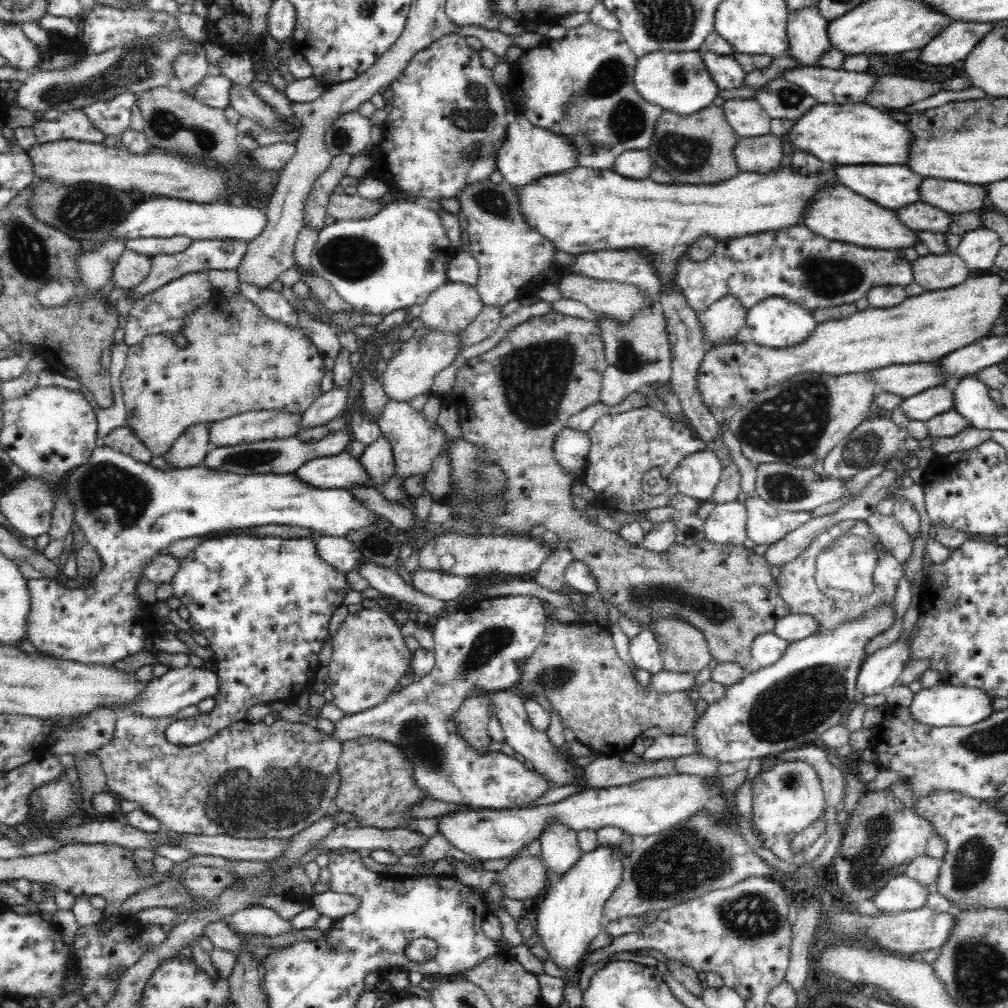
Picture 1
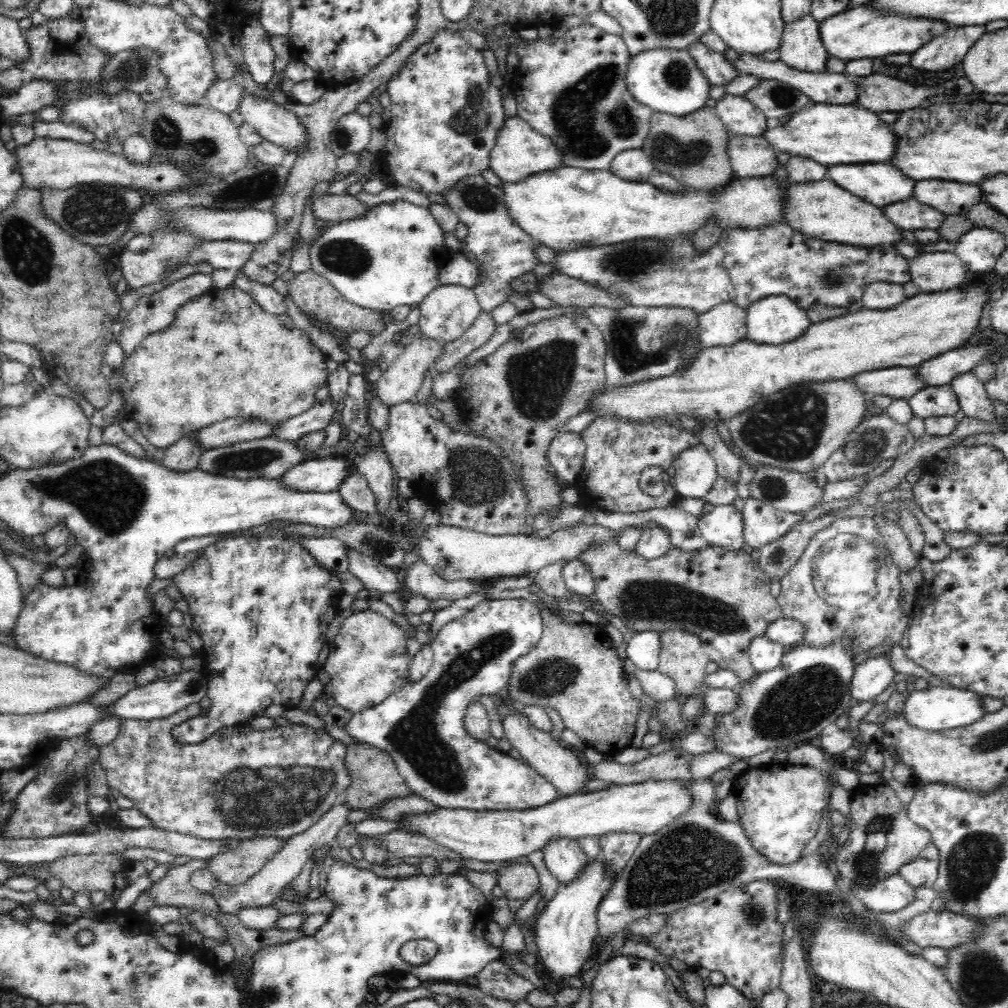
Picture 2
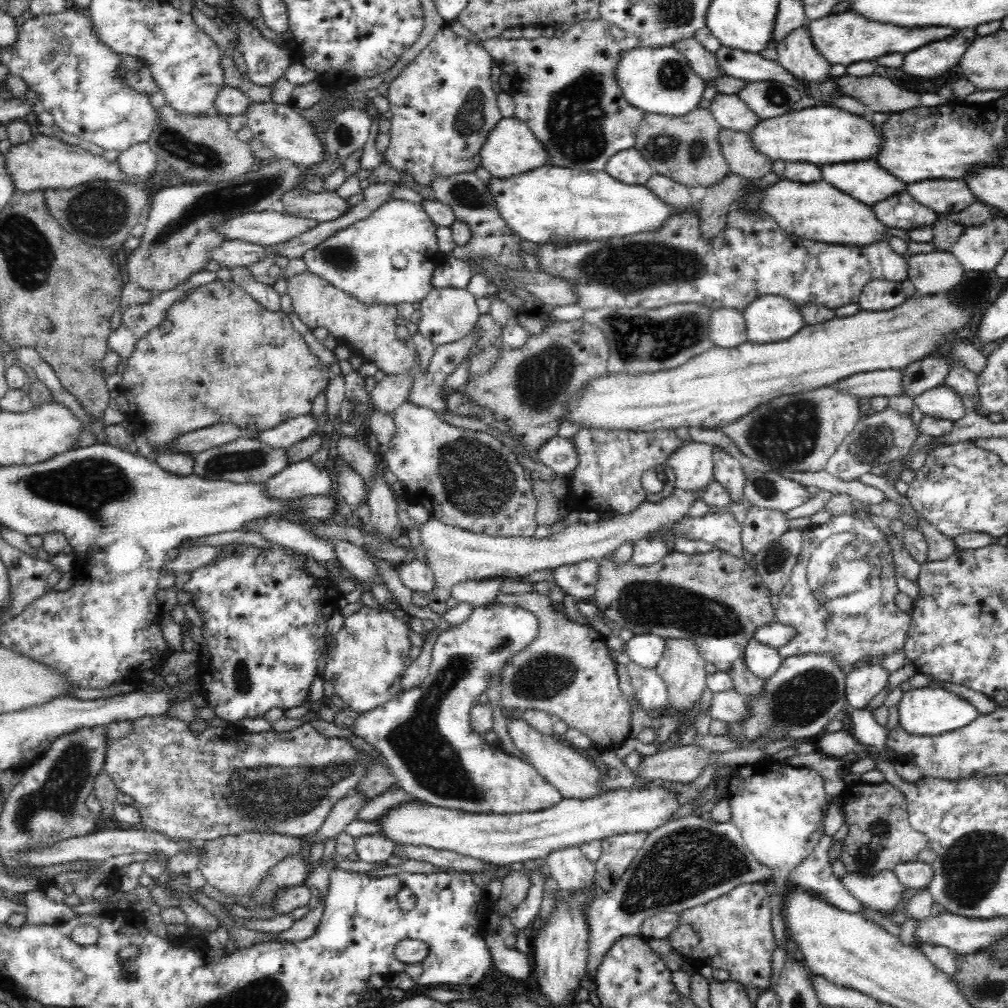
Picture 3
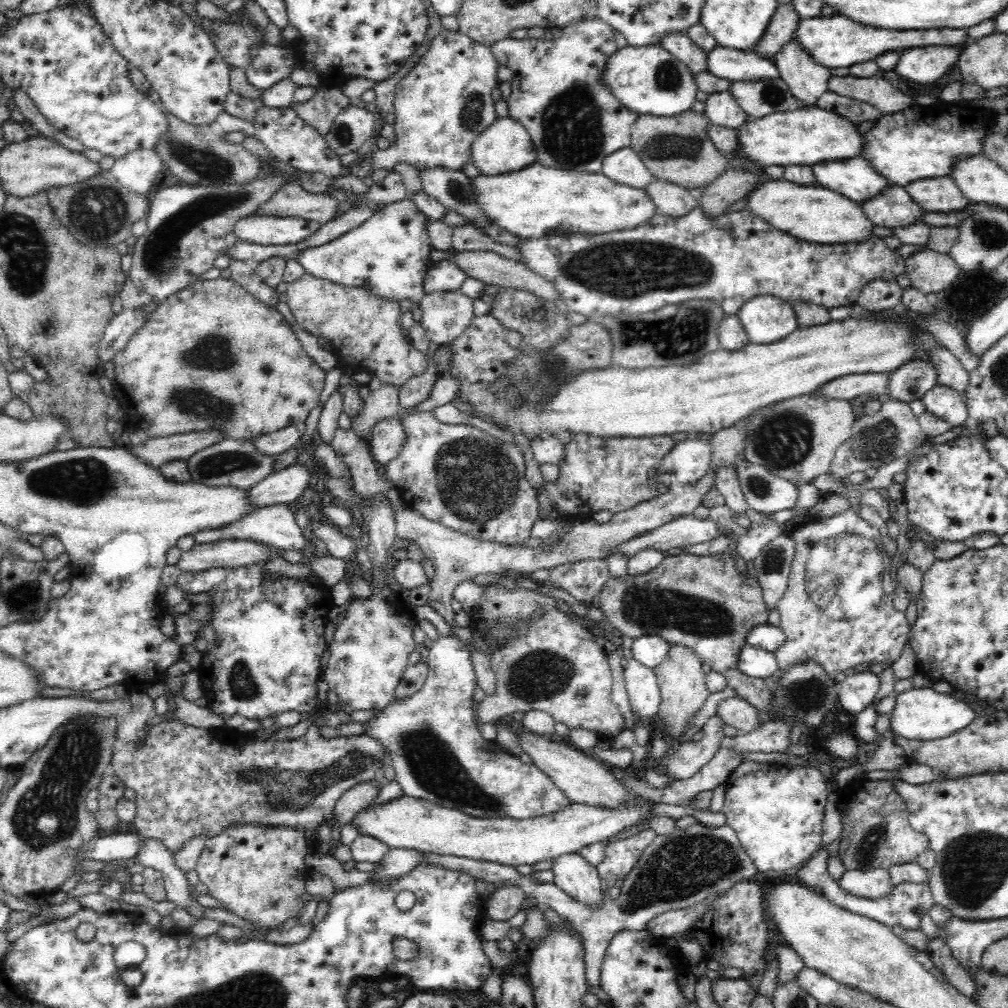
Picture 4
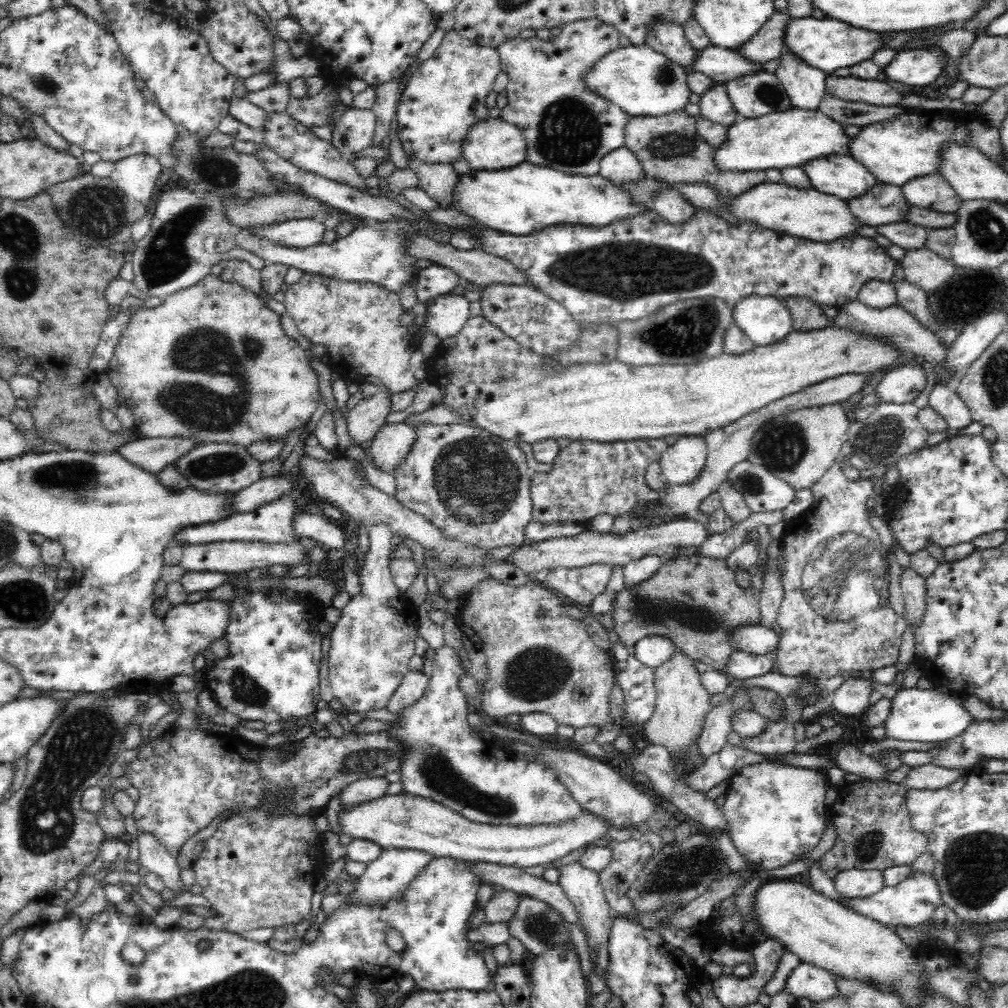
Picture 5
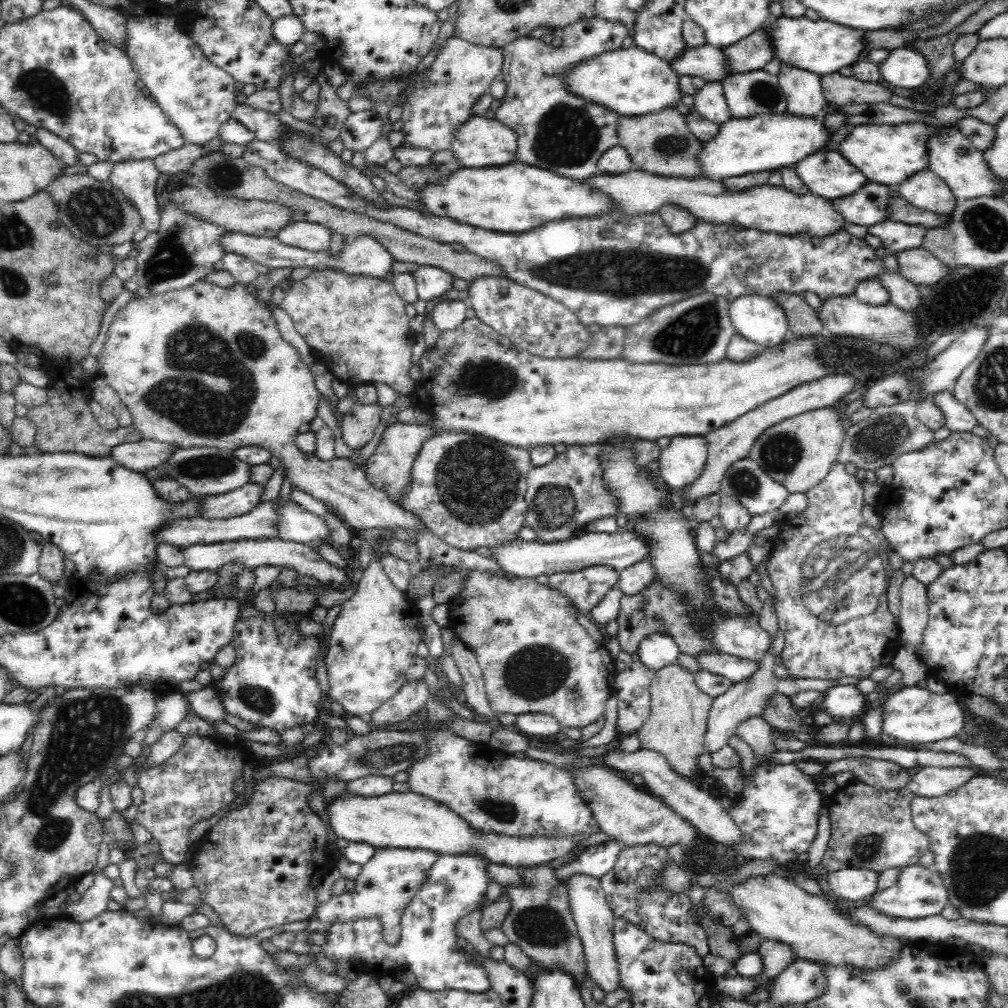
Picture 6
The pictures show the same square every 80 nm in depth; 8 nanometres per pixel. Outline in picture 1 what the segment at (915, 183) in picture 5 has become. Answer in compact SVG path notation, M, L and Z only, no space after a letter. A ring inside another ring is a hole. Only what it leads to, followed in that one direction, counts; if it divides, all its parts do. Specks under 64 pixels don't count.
M923 178L918 188L919 200L946 211L959 214L978 211L986 198L985 186L937 178Z

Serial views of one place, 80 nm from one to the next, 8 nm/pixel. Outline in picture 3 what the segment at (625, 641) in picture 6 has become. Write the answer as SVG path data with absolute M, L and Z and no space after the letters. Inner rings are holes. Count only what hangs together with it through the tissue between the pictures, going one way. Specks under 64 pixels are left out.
M720 549L704 554L682 554L674 550L660 562L650 566L634 565L632 561L616 565L610 557L600 562L600 580L592 602L613 622L615 628L639 634L656 634L664 639L686 639L694 642L704 662L728 674L732 688L748 700L762 698L765 681L748 671L744 663L744 648L756 630L776 620L768 589L762 578L744 559L738 559Z

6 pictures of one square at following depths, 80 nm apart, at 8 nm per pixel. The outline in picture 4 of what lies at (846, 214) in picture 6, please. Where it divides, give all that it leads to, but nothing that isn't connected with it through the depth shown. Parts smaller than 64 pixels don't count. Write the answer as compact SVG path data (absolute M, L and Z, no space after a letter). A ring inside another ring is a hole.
M890 184L876 196L856 205L860 205L873 227L883 226L888 229L921 223L925 214L925 210L912 201L904 187Z

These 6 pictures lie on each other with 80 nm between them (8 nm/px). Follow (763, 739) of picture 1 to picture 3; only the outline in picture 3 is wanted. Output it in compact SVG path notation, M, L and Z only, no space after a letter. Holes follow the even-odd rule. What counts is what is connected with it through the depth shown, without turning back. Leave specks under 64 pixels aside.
M808 653L785 658L779 669L769 679L764 680L762 698L749 700L750 711L752 711L750 720L744 724L728 724L730 730L725 736L736 738L736 741L748 741L748 743L757 737L770 737L774 741L785 740L789 737L799 741L812 741L834 718L840 717L842 709L847 706L844 680L842 669L836 665L836 661L830 655Z

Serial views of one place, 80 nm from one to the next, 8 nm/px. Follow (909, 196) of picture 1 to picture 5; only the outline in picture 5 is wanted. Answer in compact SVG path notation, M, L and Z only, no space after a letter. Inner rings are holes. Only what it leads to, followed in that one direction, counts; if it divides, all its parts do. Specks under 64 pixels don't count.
M828 154L804 162L802 169L816 191L842 200L862 196L876 179L850 155Z

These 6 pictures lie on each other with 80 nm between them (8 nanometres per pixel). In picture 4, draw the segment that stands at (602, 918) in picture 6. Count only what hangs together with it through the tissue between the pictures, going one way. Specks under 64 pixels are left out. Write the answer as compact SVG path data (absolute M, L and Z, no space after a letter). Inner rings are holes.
M580 853L563 854L553 862L553 882L570 898L592 911L603 905L601 902L606 896L601 887L599 872Z

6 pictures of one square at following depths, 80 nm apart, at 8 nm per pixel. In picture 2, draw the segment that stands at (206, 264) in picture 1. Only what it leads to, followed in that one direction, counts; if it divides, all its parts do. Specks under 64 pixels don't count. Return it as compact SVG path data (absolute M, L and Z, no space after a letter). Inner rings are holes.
M238 240L210 241L202 244L190 254L192 265L202 262L211 264L214 269L240 270L250 262L256 246Z

